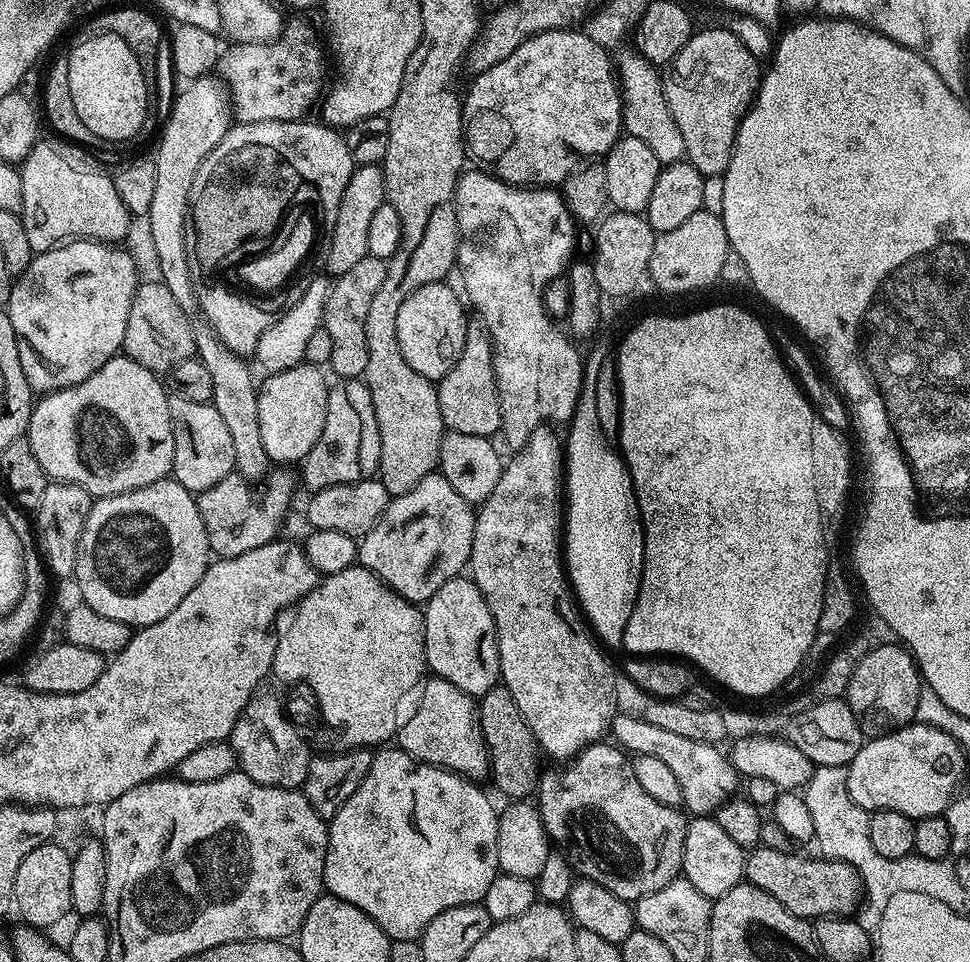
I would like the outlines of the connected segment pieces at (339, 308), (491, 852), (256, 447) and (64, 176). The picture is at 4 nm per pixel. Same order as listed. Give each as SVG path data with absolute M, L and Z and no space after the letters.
M367 256L356 263L346 274L335 277L328 289L328 297L324 303L324 323L322 327L330 330L330 339L334 351L330 353L330 371L340 380L354 380L363 377L366 370L366 314L370 310L370 302L374 302L374 294L378 294L378 286L386 278L388 269L385 261Z
M384 746L373 755L372 765L366 774L366 778L362 778L362 782L358 786L358 790L354 790L354 794L350 794L350 798L346 798L346 802L342 802L339 810L333 814L330 823L328 824L328 849L326 850L326 866L324 867L324 886L329 896L337 896L342 898L342 902L350 902L350 906L358 906L358 910L362 910L374 922L378 922L380 929L388 935L388 939L393 940L419 940L420 936L426 930L426 926L430 926L430 922L434 918L438 918L438 914L442 914L442 910L450 910L457 908L459 904L479 904L484 899L486 890L490 890L490 882L494 882L494 878L500 872L500 863L498 862L498 812L488 801L486 793L480 789L479 783L471 780L465 780L463 776L457 776L454 772L449 772L446 768L435 768L433 764L424 764L421 760L414 760L409 752L404 752L399 746Z
M211 330L196 332L196 356L210 370L210 378L214 381L214 394L211 403L218 410L219 416L230 426L230 438L234 441L235 471L245 480L255 482L267 474L270 461L266 454L266 446L262 446L262 430L258 430L258 391L257 381L252 381L252 372L248 362L221 343L215 332Z
M38 142L30 150L30 154L19 165L22 178L22 206L26 234L30 238L33 253L49 252L57 244L70 240L99 240L106 244L116 244L128 232L130 213L118 198L118 190L114 186L112 176L103 176L100 172L87 172L84 168L75 168L60 152L55 152L50 145Z

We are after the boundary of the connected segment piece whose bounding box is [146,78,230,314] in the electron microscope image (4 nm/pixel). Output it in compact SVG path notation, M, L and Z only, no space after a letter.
M205 78L191 81L185 87L188 89L172 104L172 113L169 114L168 121L164 124L160 145L157 146L156 153L154 153L156 161L154 170L157 172L156 188L146 217L148 236L152 239L152 252L156 255L156 268L160 271L159 279L166 286L166 290L170 290L170 294L174 294L174 302L178 302L178 306L182 306L182 310L189 314L195 313L198 308L194 288L190 282L190 268L186 256L186 238L184 237L184 228L188 224L190 186L194 182L194 174L198 174L198 166L202 166L206 154L210 154L210 150L214 150L214 146L218 146L218 142L222 142L222 138L230 127L230 102L226 97L225 89L215 79L213 80Z

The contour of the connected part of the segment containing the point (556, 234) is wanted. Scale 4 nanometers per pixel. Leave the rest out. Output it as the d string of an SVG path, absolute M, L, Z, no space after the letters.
M465 171L456 182L456 221L460 231L456 268L464 283L463 295L471 307L472 304L476 307L475 315L493 343L492 365L500 403L499 435L504 436L509 449L515 450L526 446L534 430L556 422L552 420L571 420L584 384L584 366L582 356L576 353L577 345L556 329L559 328L557 321L544 311L546 286L554 278L565 275L573 259L578 221L559 191L548 186L507 184L494 174L484 172Z

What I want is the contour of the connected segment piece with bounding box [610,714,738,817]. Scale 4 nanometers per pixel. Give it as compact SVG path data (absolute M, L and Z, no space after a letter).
M618 714L612 719L610 736L625 753L638 756L651 754L653 758L661 760L674 773L674 778L682 790L683 807L693 817L715 813L717 808L737 795L736 767L725 753L724 756L720 753L721 749L717 745L690 742L690 738L682 738L679 734L667 730L658 730L658 726L650 726L650 722L646 722L639 715Z

